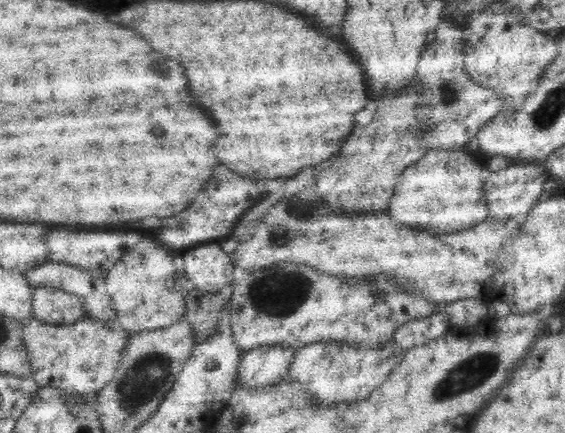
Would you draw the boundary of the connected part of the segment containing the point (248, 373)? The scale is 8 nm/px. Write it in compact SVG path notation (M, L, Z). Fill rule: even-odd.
M260 345L242 353L238 378L247 390L264 390L287 376L294 350Z

